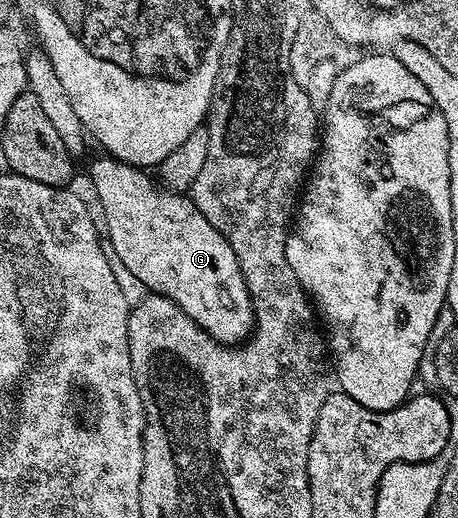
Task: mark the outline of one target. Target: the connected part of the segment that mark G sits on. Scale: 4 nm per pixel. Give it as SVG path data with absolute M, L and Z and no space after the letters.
M108 155L100 156L90 163L89 177L93 180L93 189L101 204L101 213L105 216L104 232L124 266L146 285L149 293L171 299L171 303L181 308L182 313L186 313L220 345L242 344L253 332L253 304L239 259L235 259L235 251L231 251L231 243L227 243L227 239L223 239L223 235L219 235L219 231L207 223L192 196L174 192L153 177L152 181L144 168L128 165Z

